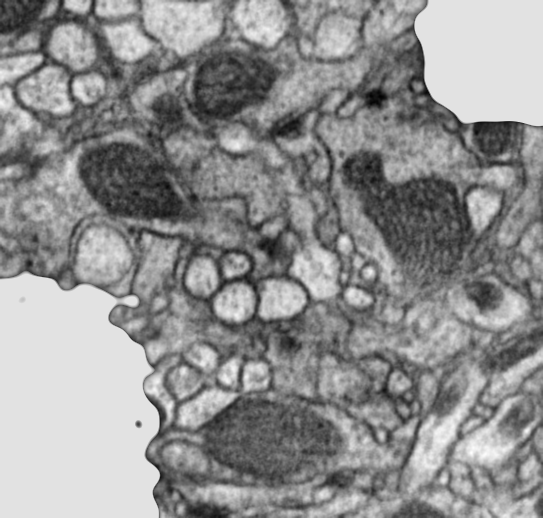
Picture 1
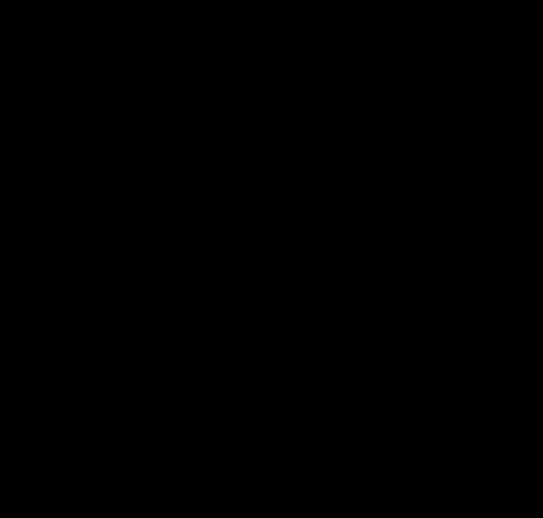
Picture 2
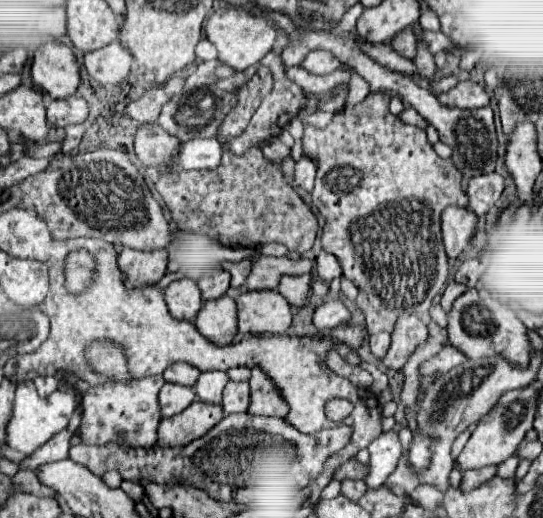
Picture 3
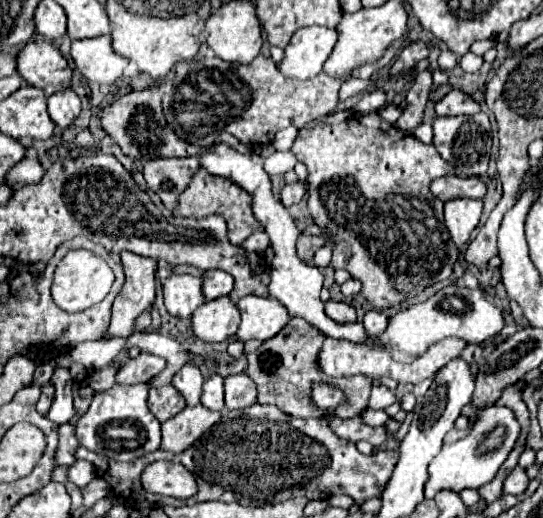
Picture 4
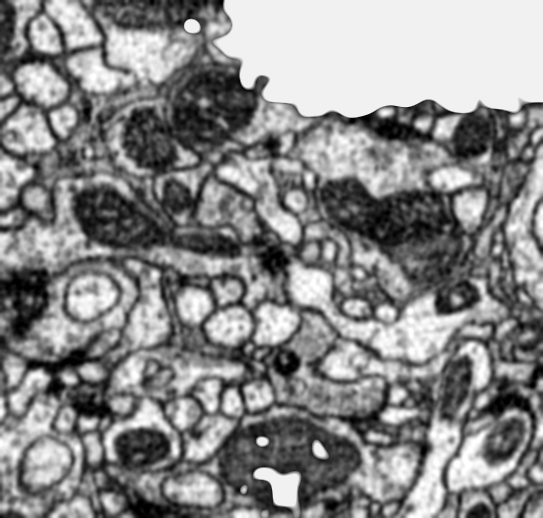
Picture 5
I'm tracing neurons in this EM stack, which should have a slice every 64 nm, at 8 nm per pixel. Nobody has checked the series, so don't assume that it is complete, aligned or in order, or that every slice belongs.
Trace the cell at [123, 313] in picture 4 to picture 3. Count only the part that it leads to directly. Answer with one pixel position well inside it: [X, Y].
[143, 268]

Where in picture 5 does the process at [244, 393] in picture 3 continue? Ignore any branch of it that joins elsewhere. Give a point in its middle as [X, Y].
[258, 393]

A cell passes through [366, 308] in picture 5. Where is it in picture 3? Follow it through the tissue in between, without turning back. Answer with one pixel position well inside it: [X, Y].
[331, 314]

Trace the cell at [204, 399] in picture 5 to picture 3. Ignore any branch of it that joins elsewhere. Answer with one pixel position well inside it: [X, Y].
[180, 373]

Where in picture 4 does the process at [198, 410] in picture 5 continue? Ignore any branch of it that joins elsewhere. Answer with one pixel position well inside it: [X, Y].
[165, 403]

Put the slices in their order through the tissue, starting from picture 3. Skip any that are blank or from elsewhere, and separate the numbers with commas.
3, 1, 4, 5

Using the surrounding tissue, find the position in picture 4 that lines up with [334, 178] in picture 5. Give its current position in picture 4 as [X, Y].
[329, 179]

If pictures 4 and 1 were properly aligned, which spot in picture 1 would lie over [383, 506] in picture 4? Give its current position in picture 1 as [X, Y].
[398, 491]

